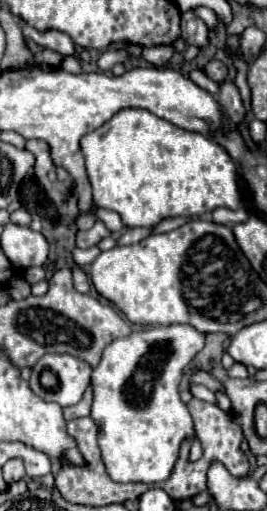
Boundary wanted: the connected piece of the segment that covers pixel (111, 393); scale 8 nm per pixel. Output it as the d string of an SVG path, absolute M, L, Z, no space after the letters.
M153 325L133 331L125 339L113 341L101 363L93 369L93 407L91 417L99 427L99 447L105 467L117 483L157 483L171 477L179 459L179 449L185 439L195 439L195 423L187 405L179 399L179 379L183 367L205 347L205 333L191 325Z

